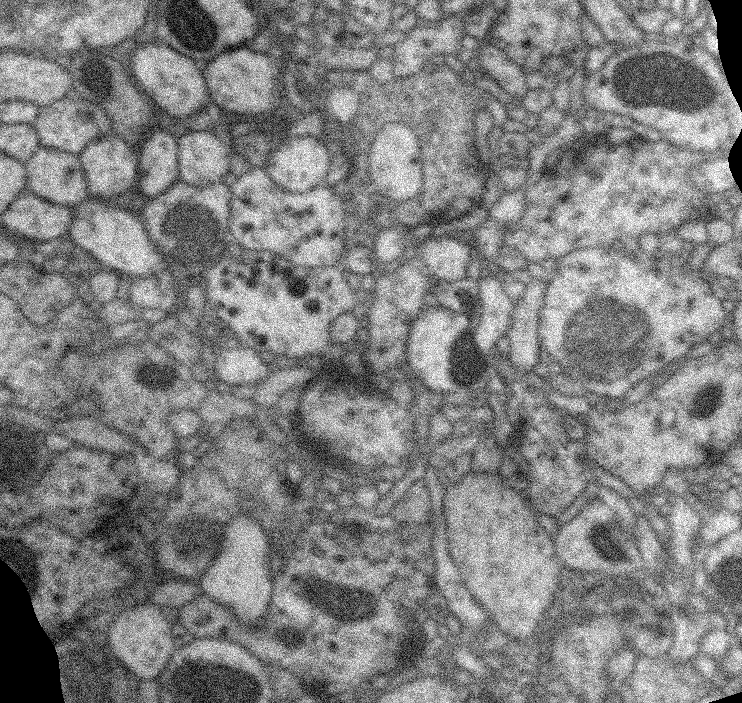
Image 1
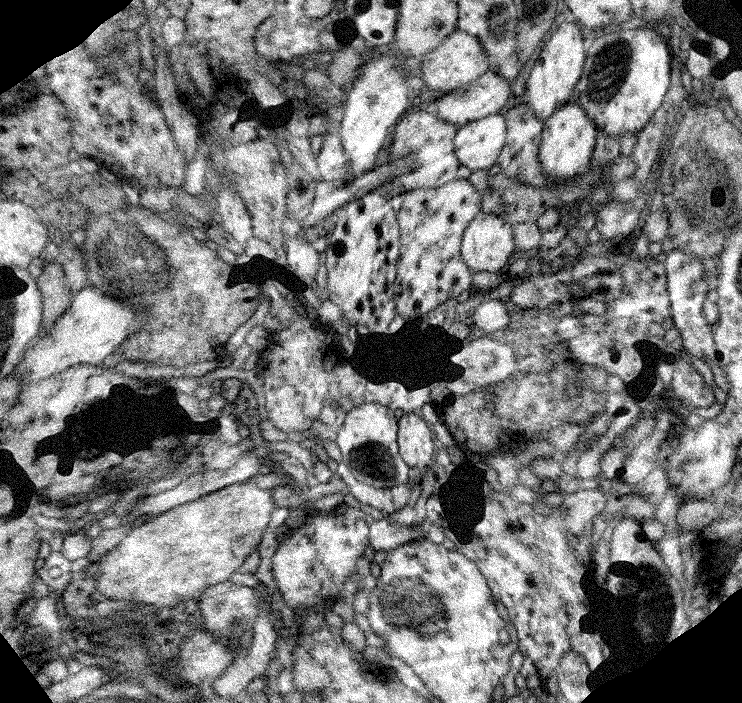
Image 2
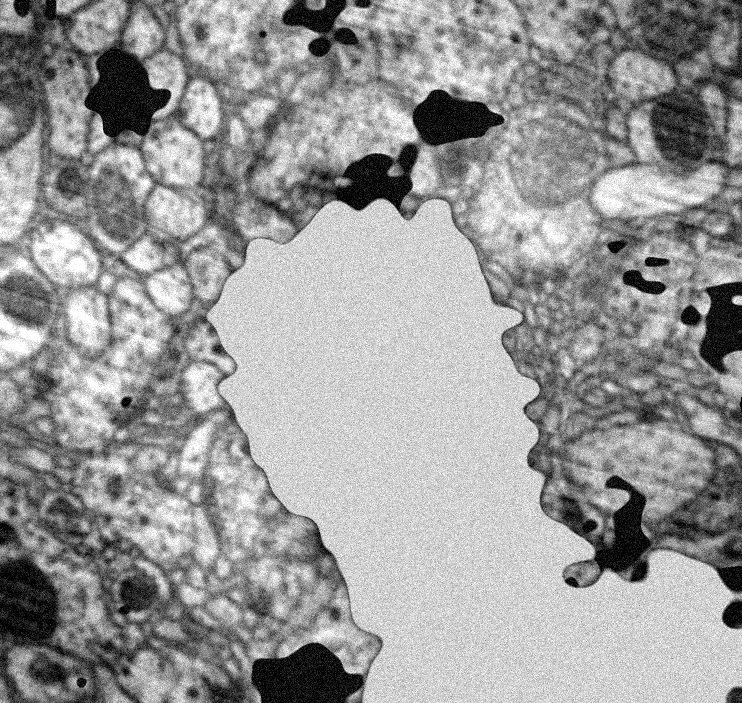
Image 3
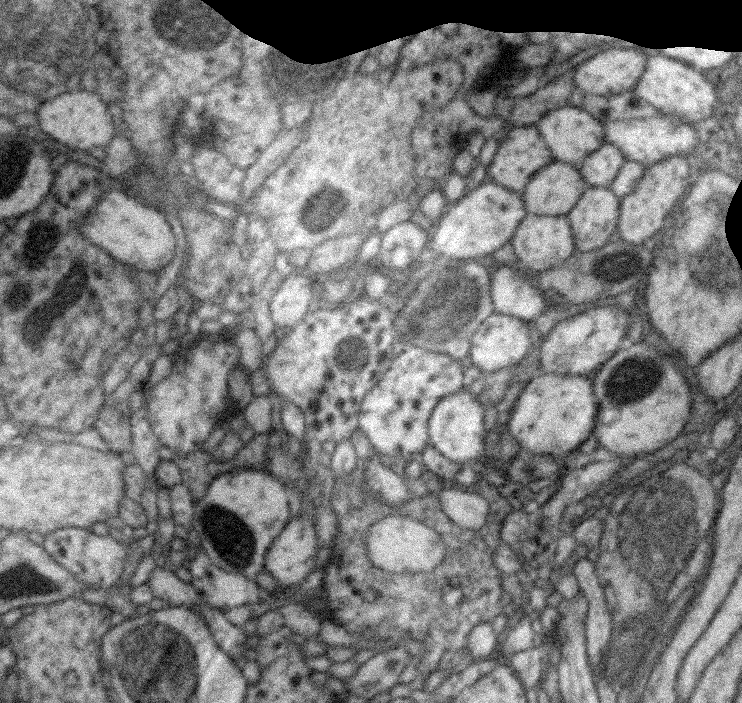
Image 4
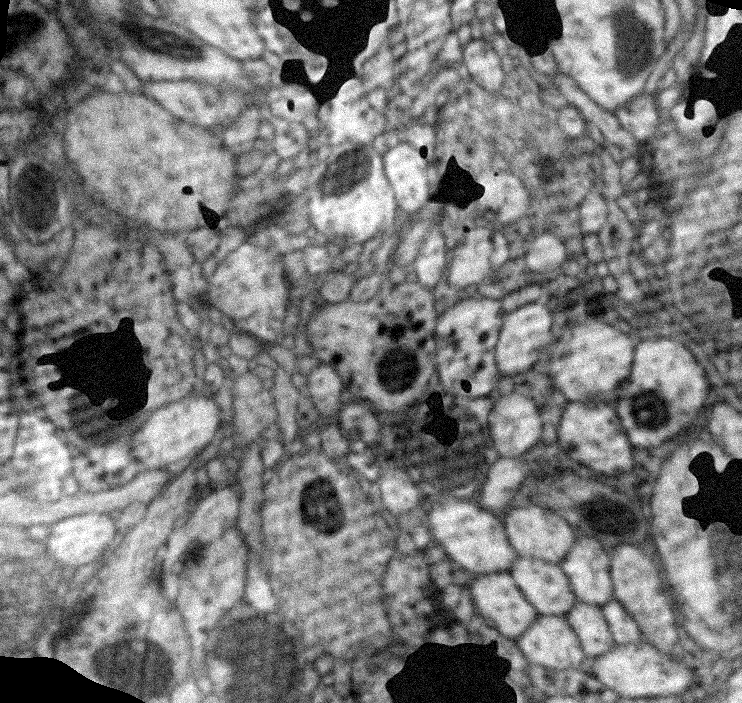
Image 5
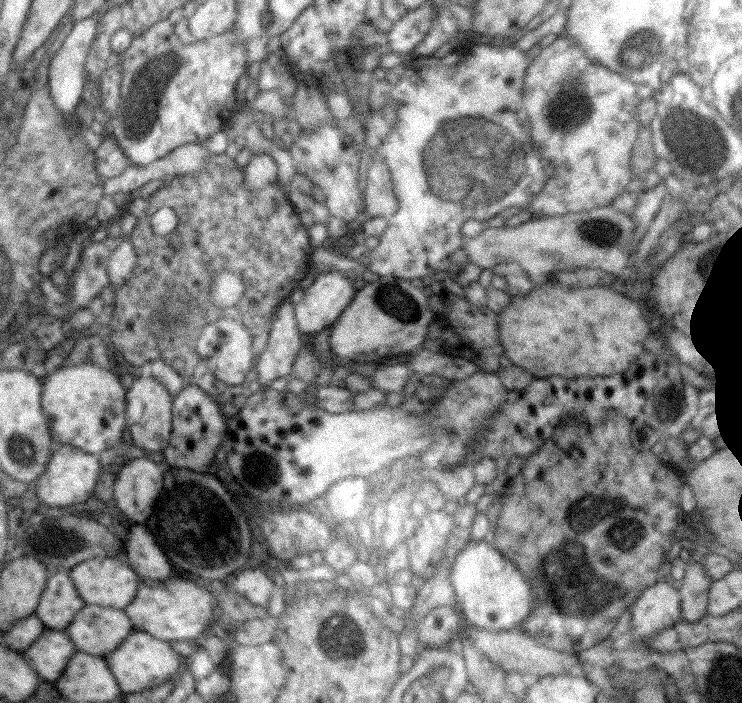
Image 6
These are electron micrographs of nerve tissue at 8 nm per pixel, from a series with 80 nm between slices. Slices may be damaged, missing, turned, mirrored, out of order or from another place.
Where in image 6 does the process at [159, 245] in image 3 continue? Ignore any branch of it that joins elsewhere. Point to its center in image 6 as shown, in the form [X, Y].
[144, 556]

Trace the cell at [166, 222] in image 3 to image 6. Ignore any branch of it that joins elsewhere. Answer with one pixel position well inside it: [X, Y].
[106, 581]

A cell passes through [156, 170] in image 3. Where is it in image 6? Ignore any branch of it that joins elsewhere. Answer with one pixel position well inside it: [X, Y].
[98, 628]

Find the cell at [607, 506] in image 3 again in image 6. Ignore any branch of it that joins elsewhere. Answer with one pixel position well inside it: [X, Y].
[563, 330]

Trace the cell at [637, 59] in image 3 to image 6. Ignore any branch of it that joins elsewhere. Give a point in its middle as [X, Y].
[554, 701]

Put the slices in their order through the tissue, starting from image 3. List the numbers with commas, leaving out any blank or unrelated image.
3, 2, 1, 4, 5, 6

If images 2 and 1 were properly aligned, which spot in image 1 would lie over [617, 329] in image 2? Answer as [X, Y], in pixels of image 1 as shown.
[392, 41]

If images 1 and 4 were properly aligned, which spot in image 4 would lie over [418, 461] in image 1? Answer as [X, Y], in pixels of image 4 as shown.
[147, 441]

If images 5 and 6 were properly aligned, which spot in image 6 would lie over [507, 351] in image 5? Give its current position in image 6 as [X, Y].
[158, 423]

